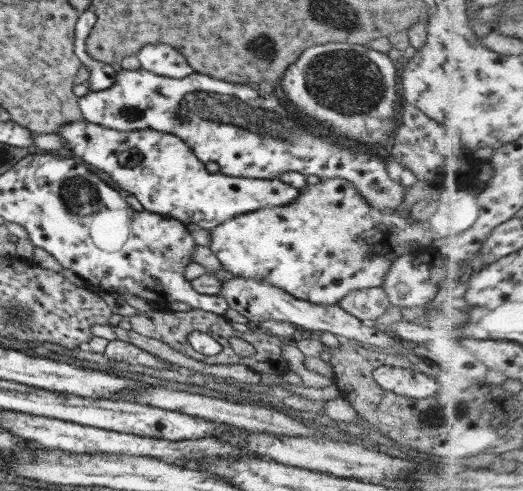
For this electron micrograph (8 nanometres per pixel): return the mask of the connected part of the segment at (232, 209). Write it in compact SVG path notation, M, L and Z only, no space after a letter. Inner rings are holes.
M83 120L62 125L56 133L63 137L66 148L73 151L77 158L81 157L84 163L109 173L109 177L117 183L117 187L134 195L149 213L178 219L186 225L194 223L210 230L228 219L257 211L261 207L271 208L293 203L300 194L299 190L281 182L279 178L249 179L223 175L220 172L215 174L208 172L205 164L197 159L193 150L180 137L162 131L152 129L117 131Z

